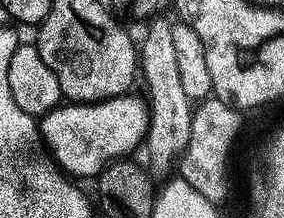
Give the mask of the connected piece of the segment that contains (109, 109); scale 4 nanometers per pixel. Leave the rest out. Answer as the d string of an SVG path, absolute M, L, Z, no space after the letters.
M136 96L115 97L92 105L66 103L41 118L39 134L67 176L78 181L99 178L106 166L131 156L132 151L143 146L150 128L150 109L143 98Z

